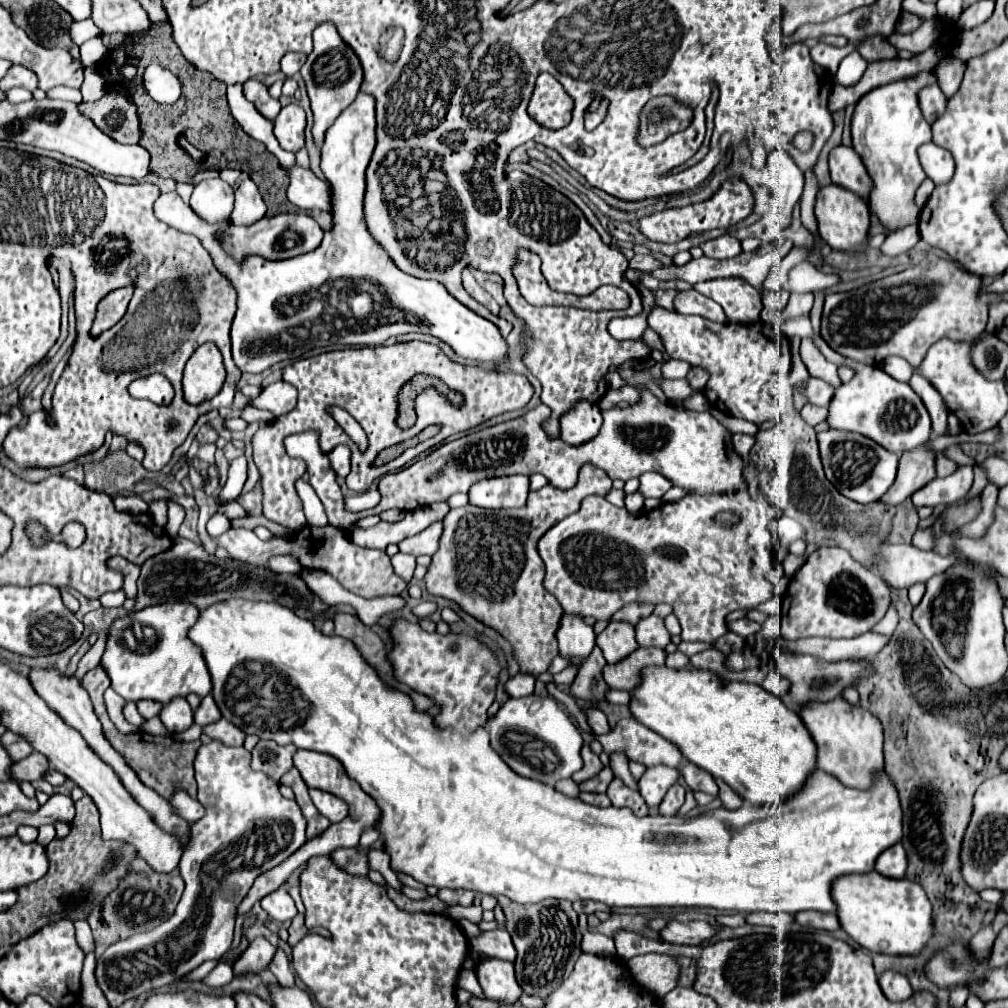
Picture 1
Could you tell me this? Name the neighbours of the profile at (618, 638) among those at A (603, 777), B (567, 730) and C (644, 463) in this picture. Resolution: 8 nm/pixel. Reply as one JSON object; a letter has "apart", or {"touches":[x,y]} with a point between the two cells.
{"A":"apart","B":"apart","C":"apart"}

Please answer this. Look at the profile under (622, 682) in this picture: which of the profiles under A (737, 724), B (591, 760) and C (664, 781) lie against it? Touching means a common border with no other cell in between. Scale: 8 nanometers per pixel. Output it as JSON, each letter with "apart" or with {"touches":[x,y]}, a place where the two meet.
{"A":{"touches":[641,675]},"B":"apart","C":"apart"}

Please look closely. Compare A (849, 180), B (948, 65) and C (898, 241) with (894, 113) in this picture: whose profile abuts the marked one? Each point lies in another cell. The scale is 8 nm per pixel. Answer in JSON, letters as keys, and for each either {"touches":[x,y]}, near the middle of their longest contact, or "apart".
{"A":{"touches":[865,170]},"B":{"touches":[936,75]},"C":{"touches":[904,226]}}

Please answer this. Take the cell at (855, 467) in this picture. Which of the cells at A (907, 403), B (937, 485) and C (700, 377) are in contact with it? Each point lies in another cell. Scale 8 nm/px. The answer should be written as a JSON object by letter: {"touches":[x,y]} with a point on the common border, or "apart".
{"A":{"touches":[868,437]},"B":"apart","C":"apart"}

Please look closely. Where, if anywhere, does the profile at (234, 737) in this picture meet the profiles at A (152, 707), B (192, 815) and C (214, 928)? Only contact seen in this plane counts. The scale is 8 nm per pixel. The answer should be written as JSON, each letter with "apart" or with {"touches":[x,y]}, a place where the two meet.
{"A":"apart","B":"apart","C":{"touches":[227,744]}}

